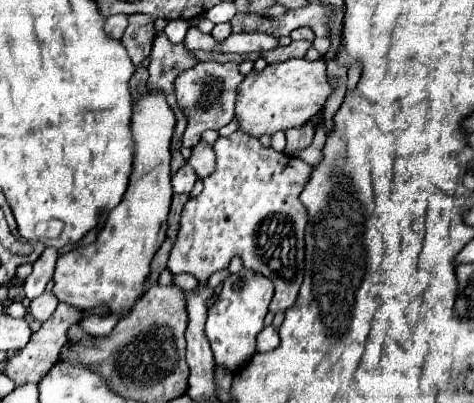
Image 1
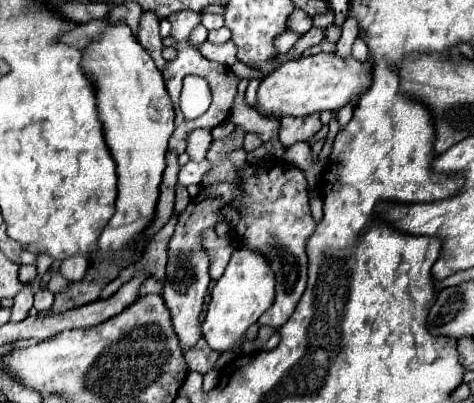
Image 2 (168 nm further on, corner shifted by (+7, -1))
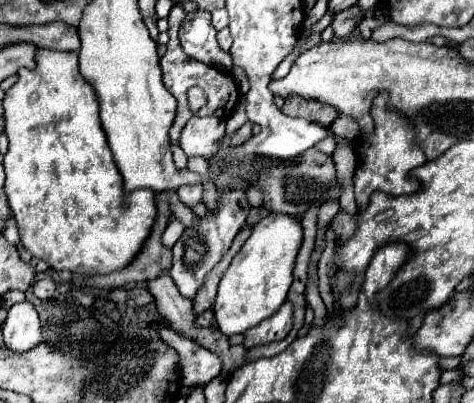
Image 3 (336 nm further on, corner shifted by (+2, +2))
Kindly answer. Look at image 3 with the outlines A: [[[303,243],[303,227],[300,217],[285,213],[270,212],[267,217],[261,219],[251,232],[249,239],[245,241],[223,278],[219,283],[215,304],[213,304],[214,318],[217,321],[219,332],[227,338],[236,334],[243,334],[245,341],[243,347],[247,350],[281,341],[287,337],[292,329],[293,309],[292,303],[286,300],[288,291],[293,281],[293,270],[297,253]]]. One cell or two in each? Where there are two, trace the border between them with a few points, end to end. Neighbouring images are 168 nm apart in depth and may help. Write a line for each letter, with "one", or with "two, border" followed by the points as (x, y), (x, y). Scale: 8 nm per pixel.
A: two, border (286, 300), (276, 310), (242, 333)

